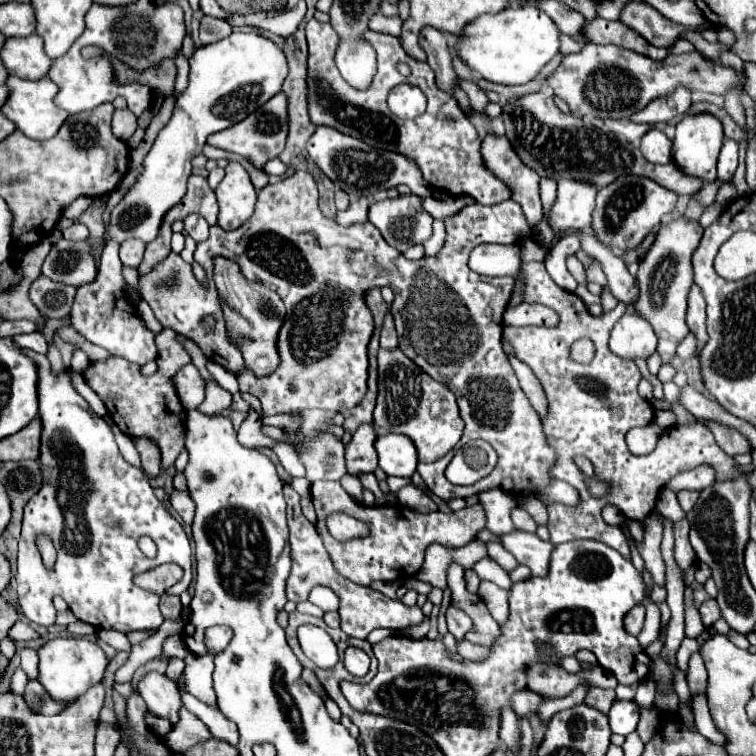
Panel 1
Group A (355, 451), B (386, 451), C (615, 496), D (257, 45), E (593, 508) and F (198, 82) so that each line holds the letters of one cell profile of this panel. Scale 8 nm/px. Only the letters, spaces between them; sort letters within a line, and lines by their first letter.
A
B
C E
D F

